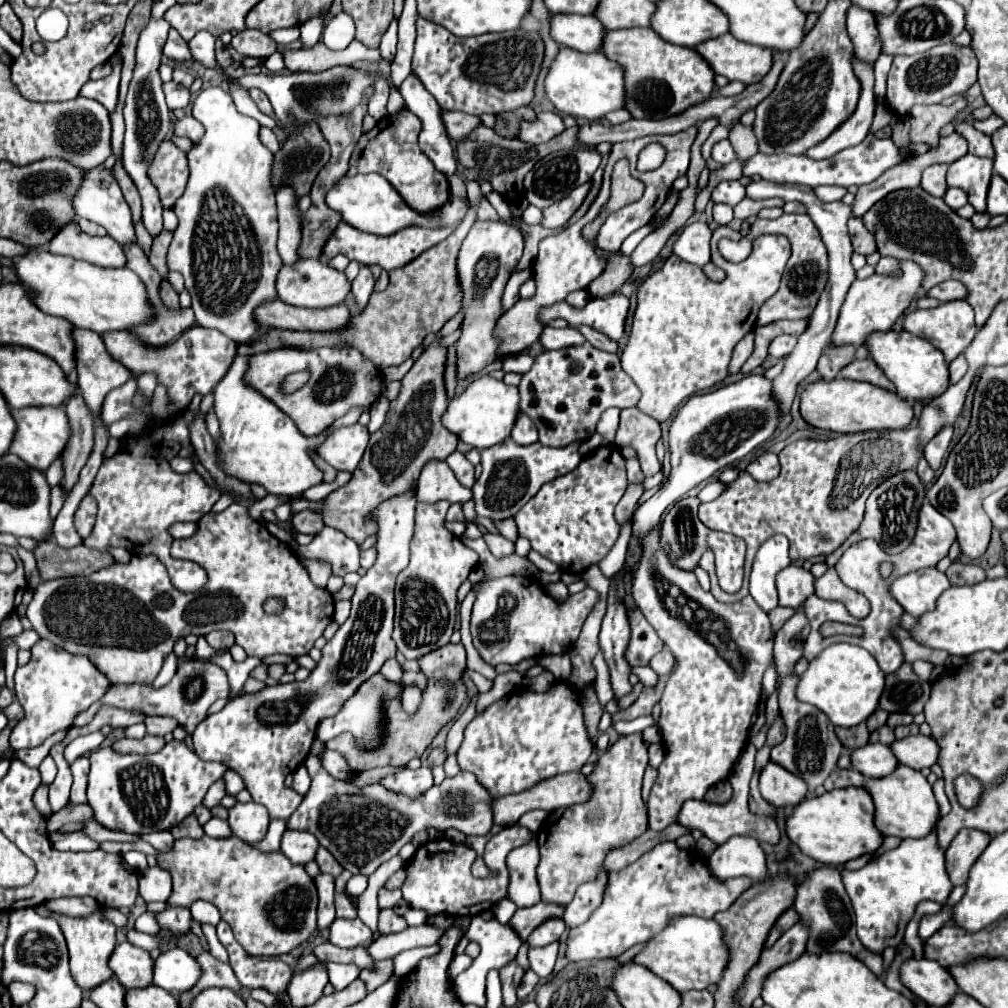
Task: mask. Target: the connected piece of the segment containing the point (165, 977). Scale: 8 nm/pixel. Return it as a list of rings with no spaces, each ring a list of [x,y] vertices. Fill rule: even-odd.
[[[182,948],[160,952],[158,958],[154,958],[154,984],[168,990],[174,996],[190,990],[198,982],[198,978],[198,962]]]

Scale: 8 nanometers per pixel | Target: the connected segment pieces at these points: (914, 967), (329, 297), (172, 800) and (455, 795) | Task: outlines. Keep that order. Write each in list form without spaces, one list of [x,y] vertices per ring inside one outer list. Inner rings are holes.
[[[908,958],[900,966],[900,982],[920,1000],[932,1006],[944,1006],[958,992],[950,972],[934,960]]]
[[[300,258],[298,264],[282,266],[276,280],[278,298],[282,298],[286,304],[302,306],[302,308],[328,308],[342,304],[342,300],[350,294],[350,288],[352,284],[346,280],[344,272],[330,268],[318,258]]]
[[[172,740],[156,754],[122,754],[116,752],[112,746],[98,748],[90,752],[90,774],[88,774],[88,802],[94,812],[94,820],[104,828],[128,832],[128,834],[146,834],[156,830],[170,830],[174,824],[184,820],[188,814],[194,812],[194,806],[202,804],[206,790],[224,774],[226,766],[218,762],[204,762],[200,760],[184,742]]]
[[[312,756],[306,758],[304,766],[312,778],[312,786],[300,808],[290,816],[288,828],[312,832],[320,846],[324,846],[338,864],[352,874],[370,876],[380,864],[396,856],[420,830],[436,828],[444,834],[450,828],[458,828],[466,836],[484,836],[492,828],[494,798],[470,772],[458,772],[452,778],[444,778],[442,784],[434,784],[428,792],[418,796],[418,800],[410,800],[408,796],[390,792],[380,784],[358,788],[354,784],[334,780],[320,766],[320,760]]]

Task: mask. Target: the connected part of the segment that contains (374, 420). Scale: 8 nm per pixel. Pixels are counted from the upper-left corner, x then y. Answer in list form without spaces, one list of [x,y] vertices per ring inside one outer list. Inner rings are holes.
[[[383,395],[371,405],[370,421],[367,425],[369,433],[376,432],[384,425],[389,406],[390,401]]]

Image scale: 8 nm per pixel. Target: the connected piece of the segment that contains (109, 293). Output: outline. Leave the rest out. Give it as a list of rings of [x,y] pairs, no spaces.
[[[32,248],[26,256],[16,256],[12,262],[18,282],[30,292],[30,300],[42,312],[64,318],[76,328],[104,334],[138,326],[152,316],[144,282],[128,268],[102,268],[74,260],[72,256],[50,254],[44,248]]]

